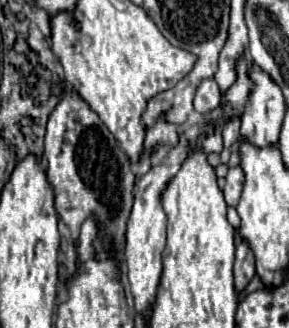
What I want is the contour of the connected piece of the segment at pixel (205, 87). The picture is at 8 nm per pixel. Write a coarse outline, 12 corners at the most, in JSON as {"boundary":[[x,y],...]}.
{"boundary":[[214,77],[202,79],[194,95],[194,109],[208,113],[220,103]]}

